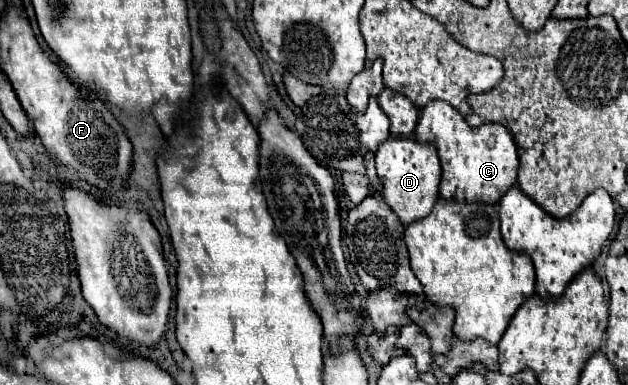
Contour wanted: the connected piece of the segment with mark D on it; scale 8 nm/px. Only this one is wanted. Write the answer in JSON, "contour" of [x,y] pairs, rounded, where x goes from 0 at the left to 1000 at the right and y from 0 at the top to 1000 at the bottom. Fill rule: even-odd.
{"contour":[[[621,351],[599,392],[599,444],[611,475],[608,512],[643,584],[685,553],[691,517],[697,517],[701,481],[701,413],[688,371],[669,371],[659,356]]]}

